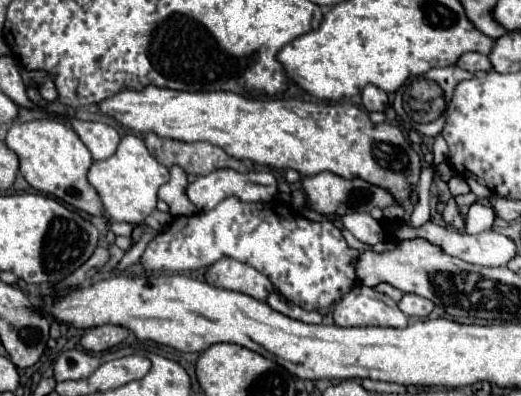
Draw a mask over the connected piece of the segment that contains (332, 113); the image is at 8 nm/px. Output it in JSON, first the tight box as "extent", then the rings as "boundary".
{"extent":[100,85,420,213],"boundary":[[[150,85],[144,91],[126,89],[116,93],[100,103],[100,111],[134,133],[154,131],[160,137],[186,143],[208,141],[222,147],[230,157],[250,159],[271,169],[294,169],[302,177],[322,171],[342,175],[344,179],[360,177],[376,187],[386,187],[406,213],[414,211],[410,187],[416,187],[420,181],[420,155],[398,125],[388,121],[376,125],[356,105],[320,105],[298,99],[260,101],[230,91],[190,93]]]}

